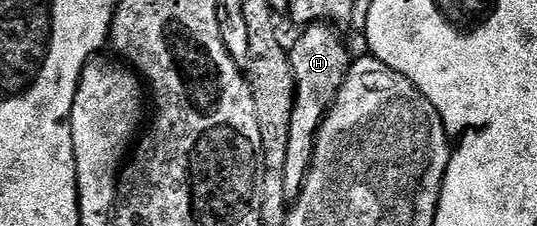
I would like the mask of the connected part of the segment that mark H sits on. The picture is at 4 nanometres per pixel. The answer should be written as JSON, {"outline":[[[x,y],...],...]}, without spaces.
{"outline":[[[315,23],[305,26],[302,34],[294,41],[294,46],[289,46],[288,52],[292,63],[292,75],[294,76],[294,106],[292,107],[292,124],[288,134],[288,159],[284,163],[284,191],[287,195],[297,195],[302,190],[304,179],[310,170],[314,144],[318,128],[322,125],[330,105],[336,99],[336,95],[342,90],[342,84],[352,64],[352,56],[346,50],[346,45],[333,33],[331,26],[326,23]]]}

